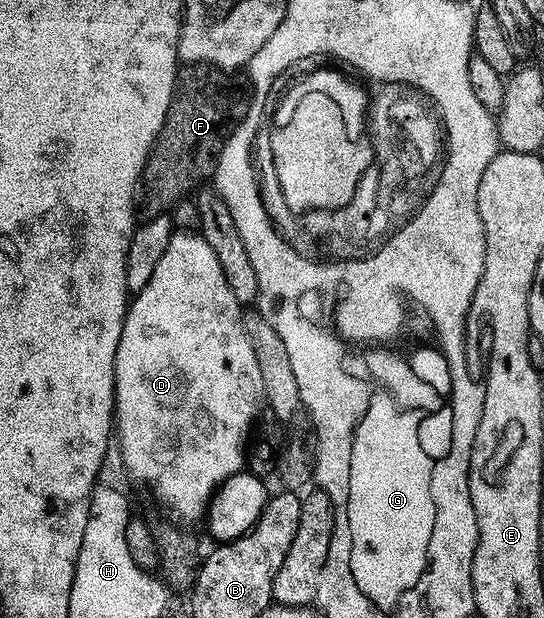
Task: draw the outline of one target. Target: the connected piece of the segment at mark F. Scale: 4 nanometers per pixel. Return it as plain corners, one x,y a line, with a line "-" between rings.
195,66
188,72
191,73
184,80
182,77
178,81
167,111
167,120
161,126
159,137
155,139
143,168
141,196
151,203
147,208
148,217
158,216
161,209
170,209
179,200
194,193
203,182
199,180
206,176
208,179
214,173
223,147
227,144
229,129
238,124
247,112
248,89
243,89
231,77
234,75
230,71

